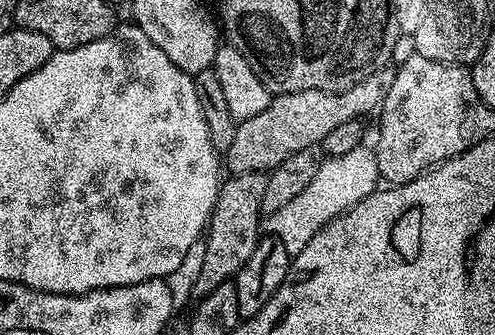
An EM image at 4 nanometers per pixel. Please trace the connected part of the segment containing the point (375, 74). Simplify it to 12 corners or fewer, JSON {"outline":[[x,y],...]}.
{"outline":[[395,70],[272,97],[238,123],[232,175],[278,168],[333,128],[378,111]]}

